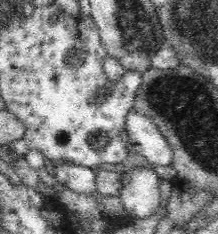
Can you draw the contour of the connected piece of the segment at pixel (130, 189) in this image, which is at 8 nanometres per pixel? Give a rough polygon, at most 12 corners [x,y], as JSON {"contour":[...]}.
{"contour":[[152,168],[123,172],[120,198],[131,217],[161,206],[161,178]]}

